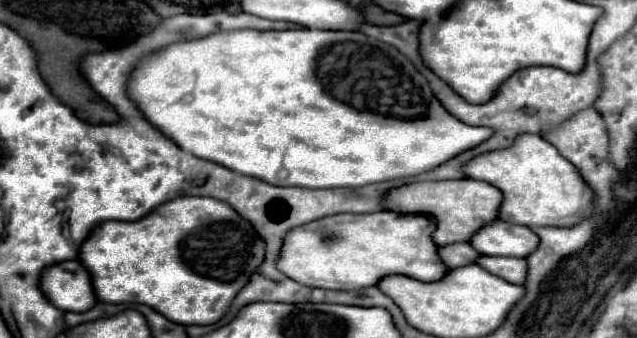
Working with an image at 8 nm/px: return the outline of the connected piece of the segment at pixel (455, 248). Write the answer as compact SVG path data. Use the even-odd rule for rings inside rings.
M450 243L450 247L438 247L438 255L442 257L442 263L446 263L446 267L452 269L476 263L478 251L474 251L470 243Z

